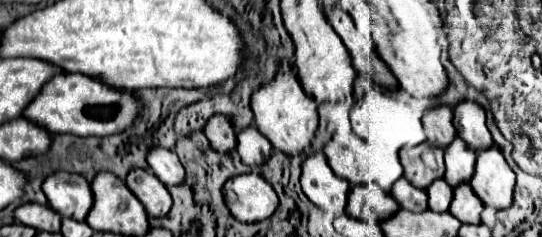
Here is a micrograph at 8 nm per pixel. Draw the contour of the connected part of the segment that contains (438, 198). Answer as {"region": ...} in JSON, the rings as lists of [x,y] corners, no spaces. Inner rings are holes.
{"region":[[[436,179],[426,187],[426,195],[428,195],[428,207],[432,211],[448,211],[450,201],[452,201],[452,187],[444,181],[444,179]]]}

